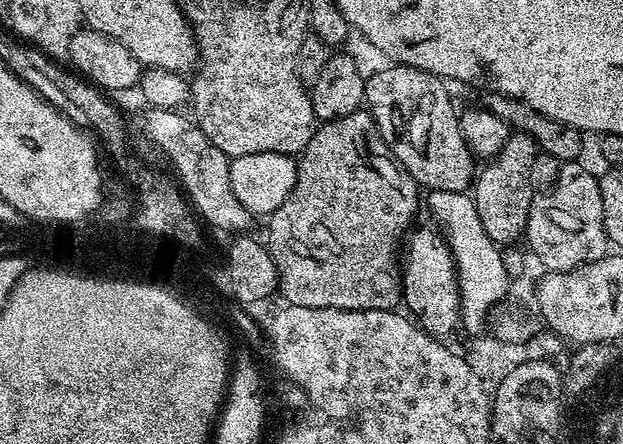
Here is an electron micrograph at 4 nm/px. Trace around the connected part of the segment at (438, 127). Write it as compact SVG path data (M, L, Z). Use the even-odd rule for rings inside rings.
M390 63L389 68L368 73L365 81L364 107L372 114L379 134L398 164L409 173L412 180L425 190L464 192L475 179L475 157L463 138L458 109L453 109L446 81L406 64Z

